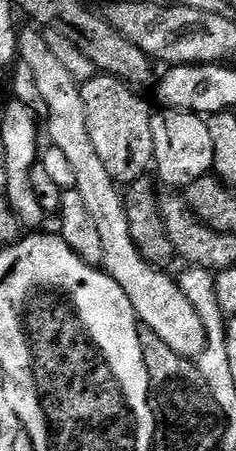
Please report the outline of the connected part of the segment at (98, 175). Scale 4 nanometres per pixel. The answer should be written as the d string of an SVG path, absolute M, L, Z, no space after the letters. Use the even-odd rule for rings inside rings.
M23 28L19 32L17 56L32 67L37 90L44 99L47 108L44 116L45 136L47 133L50 136L49 144L68 158L68 164L76 174L74 188L78 190L80 199L84 199L84 207L88 207L88 212L96 223L104 250L101 268L109 277L116 279L120 287L124 287L124 295L128 295L134 313L145 328L156 331L156 335L160 335L160 339L164 339L164 343L168 343L168 347L172 347L172 351L182 357L197 359L206 346L204 323L196 307L188 303L181 284L175 278L173 281L159 266L148 264L140 255L136 243L132 243L123 190L114 182L112 175L108 175L88 135L88 119L84 115L81 84L72 79L72 75L68 75L68 70L55 58L48 43L44 43L44 32L34 29Z

